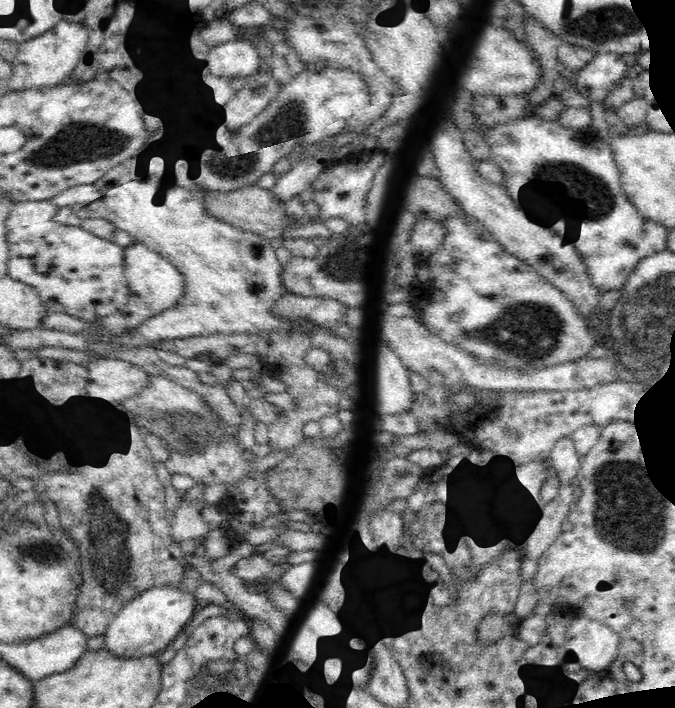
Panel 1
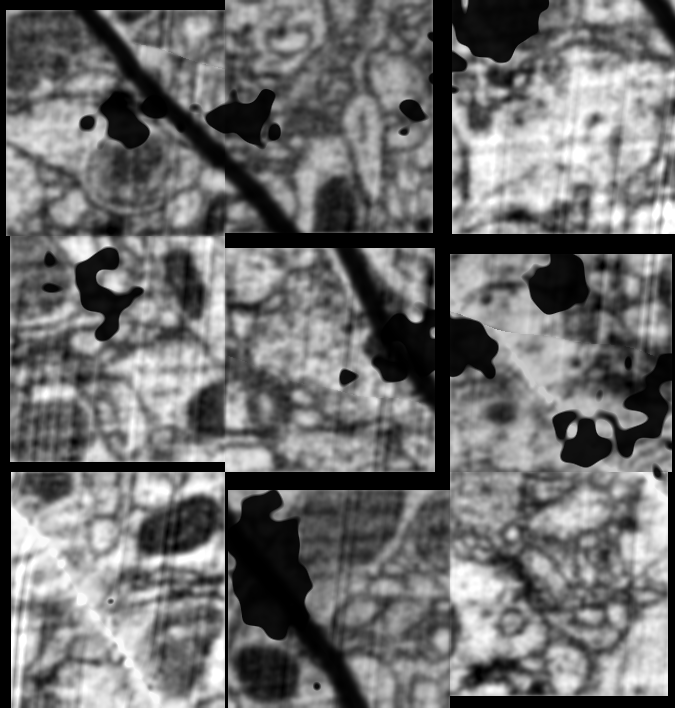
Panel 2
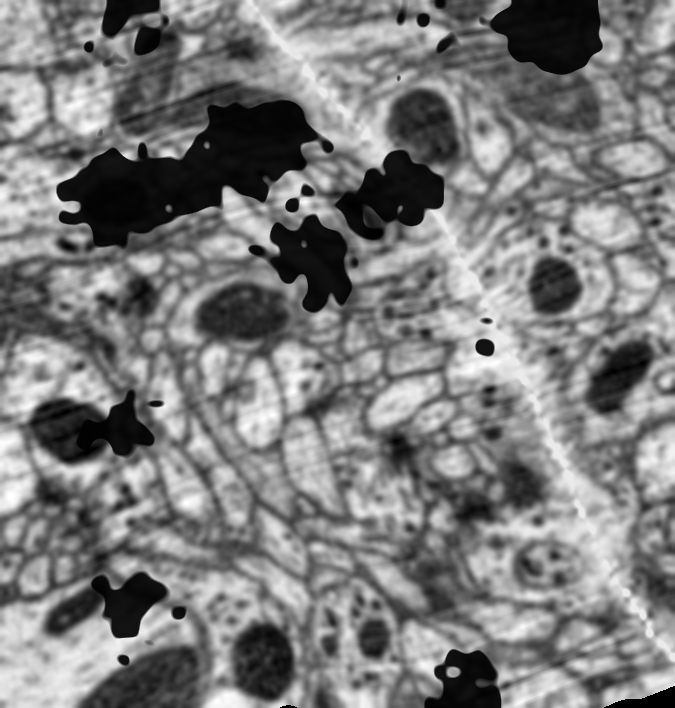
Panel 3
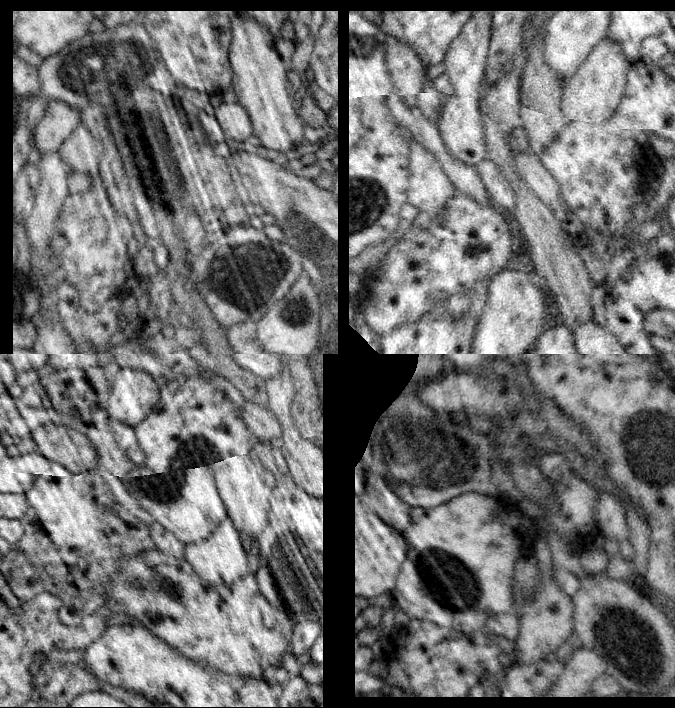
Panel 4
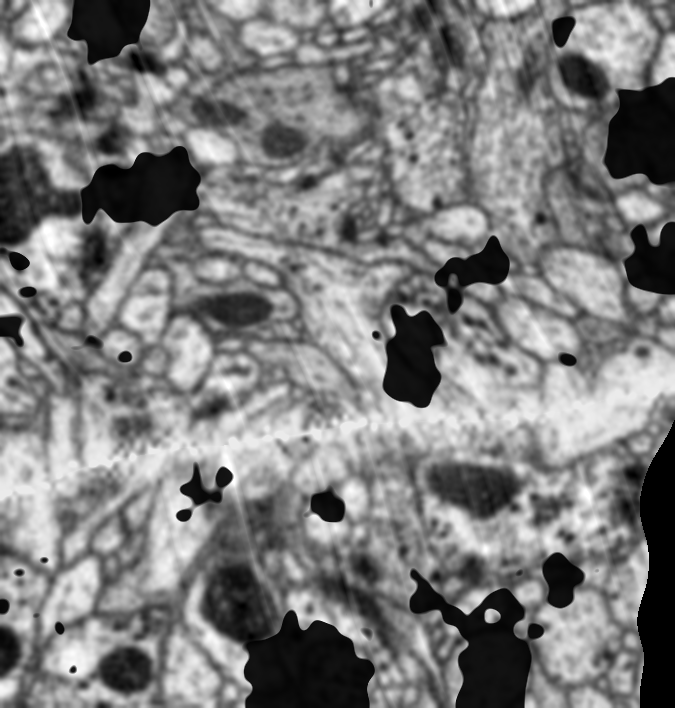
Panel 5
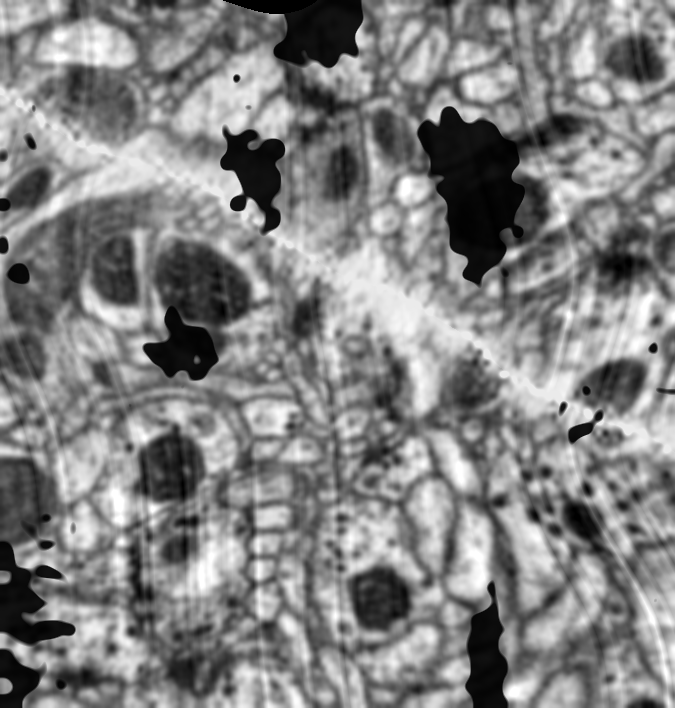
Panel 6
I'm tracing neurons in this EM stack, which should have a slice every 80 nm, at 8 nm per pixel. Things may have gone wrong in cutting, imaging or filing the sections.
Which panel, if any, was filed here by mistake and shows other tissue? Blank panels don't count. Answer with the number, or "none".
2

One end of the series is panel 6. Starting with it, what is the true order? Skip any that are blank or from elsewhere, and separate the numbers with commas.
6, 4, 3, 1, 5

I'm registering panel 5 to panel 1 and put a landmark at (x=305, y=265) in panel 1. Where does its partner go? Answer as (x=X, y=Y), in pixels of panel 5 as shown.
(x=284, y=313)

